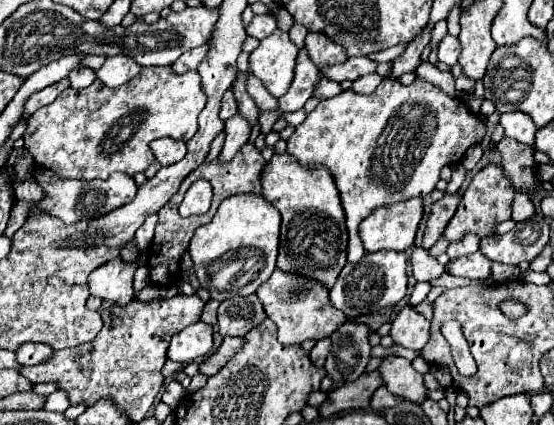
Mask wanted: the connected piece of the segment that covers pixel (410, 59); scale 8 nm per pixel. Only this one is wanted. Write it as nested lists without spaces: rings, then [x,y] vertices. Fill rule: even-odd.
[[[424,27],[420,35],[416,35],[404,49],[402,55],[398,55],[394,59],[394,71],[390,77],[398,79],[402,73],[406,71],[416,71],[416,67],[420,65],[420,53],[422,49],[430,43],[430,37],[432,37],[432,27]]]

